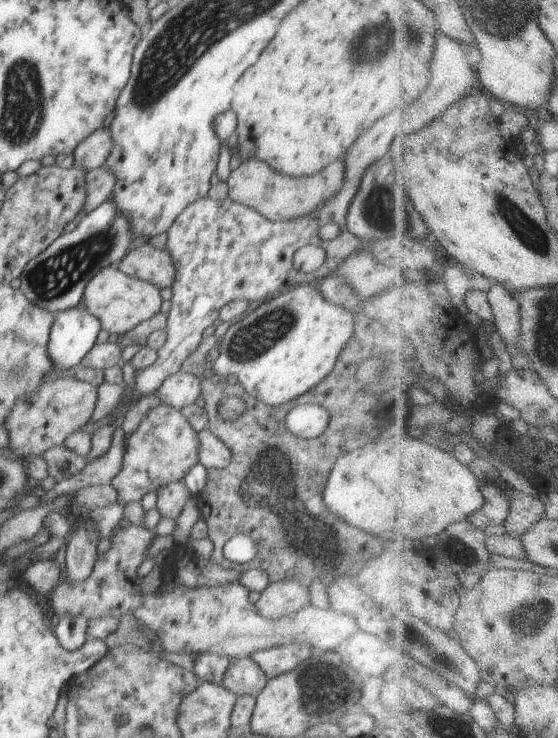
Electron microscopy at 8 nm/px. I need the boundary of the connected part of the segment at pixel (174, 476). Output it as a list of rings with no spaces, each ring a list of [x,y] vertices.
[[[160,404],[143,419],[138,429],[127,437],[123,463],[120,472],[112,479],[111,484],[117,492],[117,506],[125,507],[127,504],[140,501],[148,492],[156,493],[158,489],[171,482],[182,481],[188,471],[199,463],[200,452],[199,434],[191,424],[182,416],[178,409]]]

